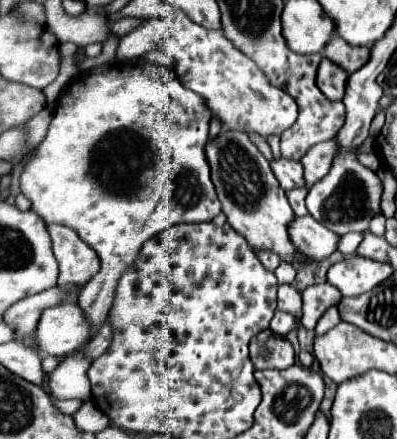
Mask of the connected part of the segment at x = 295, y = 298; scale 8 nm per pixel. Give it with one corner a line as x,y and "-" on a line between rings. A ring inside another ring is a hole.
280,284
278,286
278,310
292,314
296,318
294,330
298,330
302,326
300,324
300,318
302,318
302,294
300,294
300,290
296,290
292,284

